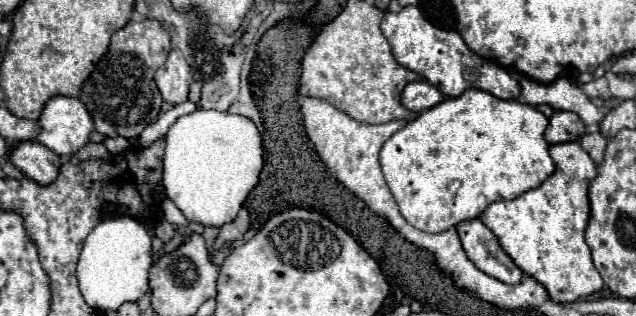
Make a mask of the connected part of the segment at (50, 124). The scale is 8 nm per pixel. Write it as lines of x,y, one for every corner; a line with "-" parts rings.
53,96
37,120
37,142
55,154
73,154
89,142
93,120
77,98

